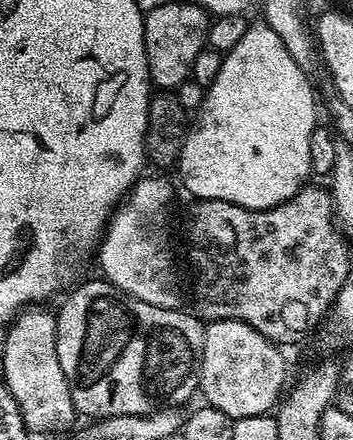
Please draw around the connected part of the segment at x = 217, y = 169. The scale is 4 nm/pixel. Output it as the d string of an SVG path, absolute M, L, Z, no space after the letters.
M264 23L248 24L245 35L241 35L241 43L237 43L237 47L233 47L225 54L221 63L221 71L217 71L217 79L213 79L213 83L206 86L203 105L197 113L199 118L196 119L195 125L193 121L187 130L186 137L183 138L177 172L179 172L180 179L183 180L184 187L195 196L195 199L199 201L228 201L246 209L272 209L285 203L290 197L298 195L300 189L308 184L307 177L312 176L309 163L309 139L317 128L315 93L311 90L311 81L307 77L310 76L296 63L293 55L289 55L285 43L281 43L281 35L277 35L277 31L273 31L273 28Z

